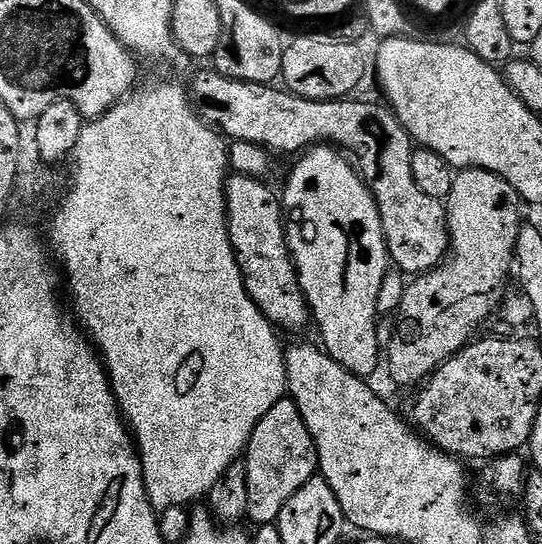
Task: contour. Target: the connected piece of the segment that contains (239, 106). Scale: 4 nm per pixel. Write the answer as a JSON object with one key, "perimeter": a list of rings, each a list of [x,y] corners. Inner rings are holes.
{"perimeter":[[[213,69],[200,72],[191,83],[188,83],[188,94],[198,116],[227,140],[248,141],[265,147],[271,153],[283,151],[286,155],[295,154],[294,156],[319,145],[329,145],[348,153],[349,158],[356,164],[358,174],[366,180],[371,193],[374,194],[382,218],[386,247],[390,250],[391,264],[403,276],[427,275],[447,258],[450,250],[450,231],[446,228],[446,209],[443,200],[428,197],[428,193],[422,192],[420,185],[416,185],[416,177],[412,177],[414,156],[412,140],[389,106],[381,102],[365,103],[364,100],[358,99],[359,97],[329,99],[317,103],[299,95],[291,95],[278,85],[236,81],[224,77]]]}

